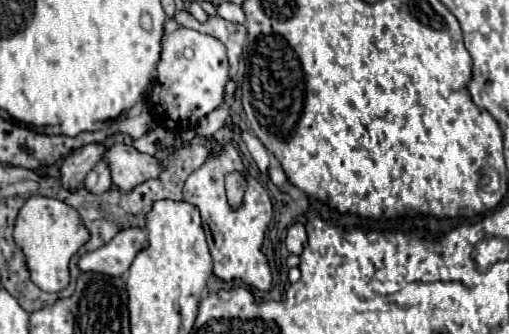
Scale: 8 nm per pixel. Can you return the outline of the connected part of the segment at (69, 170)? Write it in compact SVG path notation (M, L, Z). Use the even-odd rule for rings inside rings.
M87 144L87 146L81 146L77 150L71 152L71 156L63 162L63 168L61 168L61 182L65 188L69 190L75 190L83 178L87 176L87 172L103 158L105 154L105 146L103 144Z

